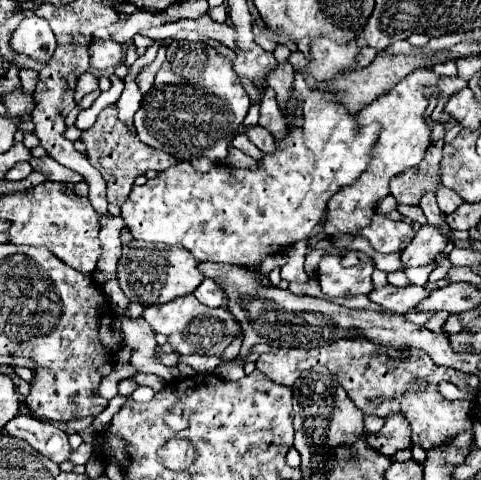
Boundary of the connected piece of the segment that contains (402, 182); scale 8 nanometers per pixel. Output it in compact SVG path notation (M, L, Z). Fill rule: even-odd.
M443 142L433 144L419 166L409 168L407 172L395 176L391 180L391 194L399 204L419 204L423 192L435 192L439 180L439 162L441 162L441 146Z

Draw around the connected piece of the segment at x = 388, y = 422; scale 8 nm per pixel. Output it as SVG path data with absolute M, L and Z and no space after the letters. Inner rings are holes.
M391 414L385 418L385 426L377 434L369 434L367 442L375 450L393 456L397 450L411 448L411 426L405 416Z

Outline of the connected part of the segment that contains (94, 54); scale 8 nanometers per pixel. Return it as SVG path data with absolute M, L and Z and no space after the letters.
M93 40L89 44L89 60L91 60L91 66L97 68L97 70L107 70L107 68L113 68L121 62L123 58L123 48L121 44L109 40Z

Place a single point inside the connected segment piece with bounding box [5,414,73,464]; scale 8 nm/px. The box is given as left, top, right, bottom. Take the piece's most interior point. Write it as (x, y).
(52, 442)

